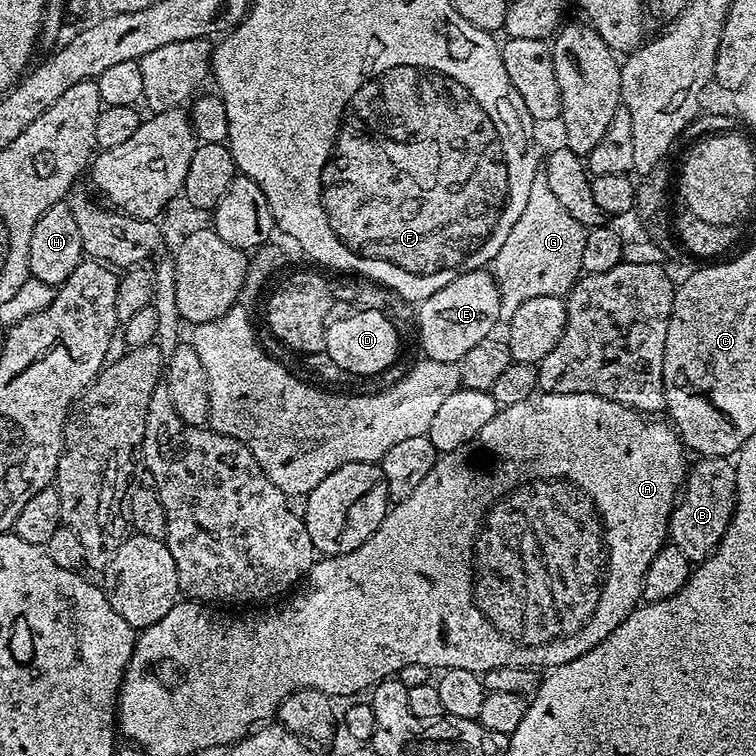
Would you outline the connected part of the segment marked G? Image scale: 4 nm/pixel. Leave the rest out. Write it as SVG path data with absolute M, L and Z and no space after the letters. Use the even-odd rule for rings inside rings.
M543 170L536 173L530 186L530 198L526 198L526 210L514 222L502 250L498 250L494 261L496 285L500 291L500 315L507 318L530 298L543 296L567 297L572 285L582 275L582 242L586 229L574 222L570 214L550 191Z

